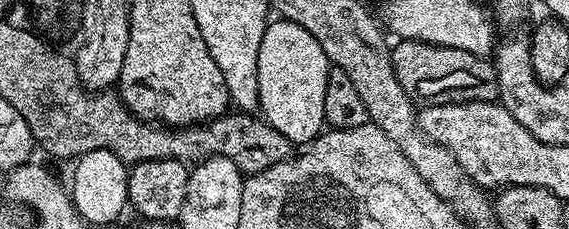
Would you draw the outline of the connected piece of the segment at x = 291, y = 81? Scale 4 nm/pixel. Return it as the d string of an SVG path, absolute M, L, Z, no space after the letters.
M282 17L268 22L259 60L259 111L265 122L273 129L277 129L277 133L281 133L293 145L306 145L324 130L325 85L328 70L325 49L317 45L317 37L313 37L309 29L301 29L301 25Z

